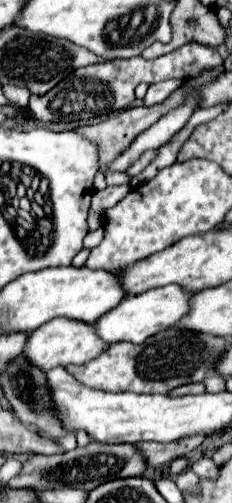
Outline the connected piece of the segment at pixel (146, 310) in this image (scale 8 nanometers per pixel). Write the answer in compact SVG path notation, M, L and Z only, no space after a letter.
M166 285L166 287L156 287L148 289L140 295L128 295L124 301L108 311L104 317L96 321L96 333L106 341L106 343L116 343L116 341L130 341L130 343L144 343L148 337L156 335L158 331L174 327L182 317L188 315L190 301L194 293L180 287L180 285Z

